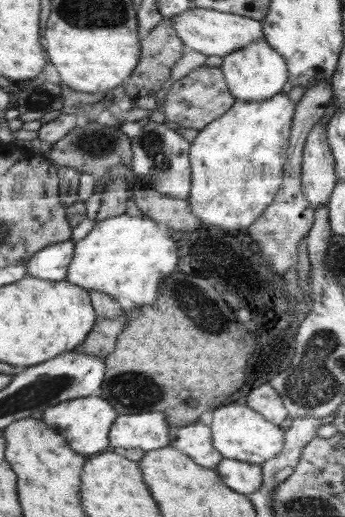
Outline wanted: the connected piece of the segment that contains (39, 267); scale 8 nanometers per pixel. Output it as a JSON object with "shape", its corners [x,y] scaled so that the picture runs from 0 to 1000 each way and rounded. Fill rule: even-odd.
{"shape":[[[188,464],[177,470],[157,470],[107,485],[78,511],[78,534],[142,540],[154,544],[188,542],[194,516],[217,489],[217,466]]]}

